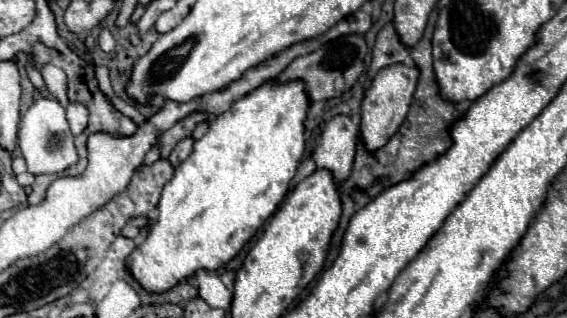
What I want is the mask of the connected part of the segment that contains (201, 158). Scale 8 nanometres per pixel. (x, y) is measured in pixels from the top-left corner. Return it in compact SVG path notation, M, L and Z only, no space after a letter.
M268 81L210 121L206 135L194 143L190 157L164 185L158 201L158 219L150 227L148 237L128 255L128 271L146 291L166 293L194 277L198 269L220 269L258 233L284 200L304 156L304 119L308 107L302 81L284 85Z

